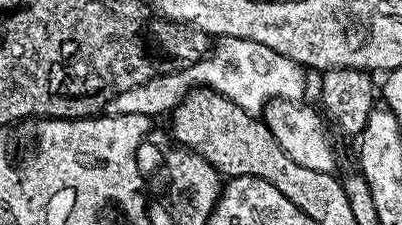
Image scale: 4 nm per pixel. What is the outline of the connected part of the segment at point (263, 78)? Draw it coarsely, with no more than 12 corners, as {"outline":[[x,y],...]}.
{"outline":[[243,38],[108,97],[109,116],[161,116],[194,86],[260,117],[300,101],[306,69]]}

